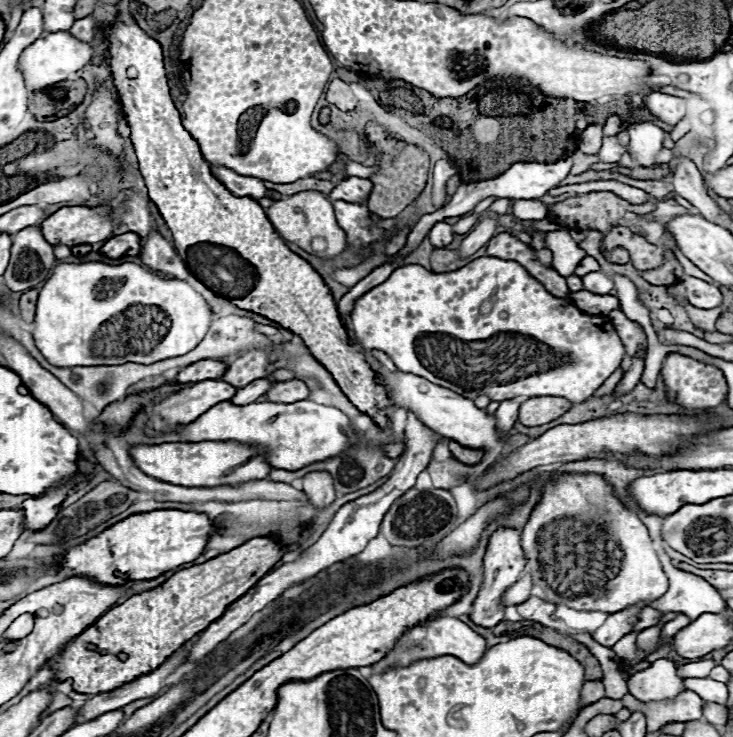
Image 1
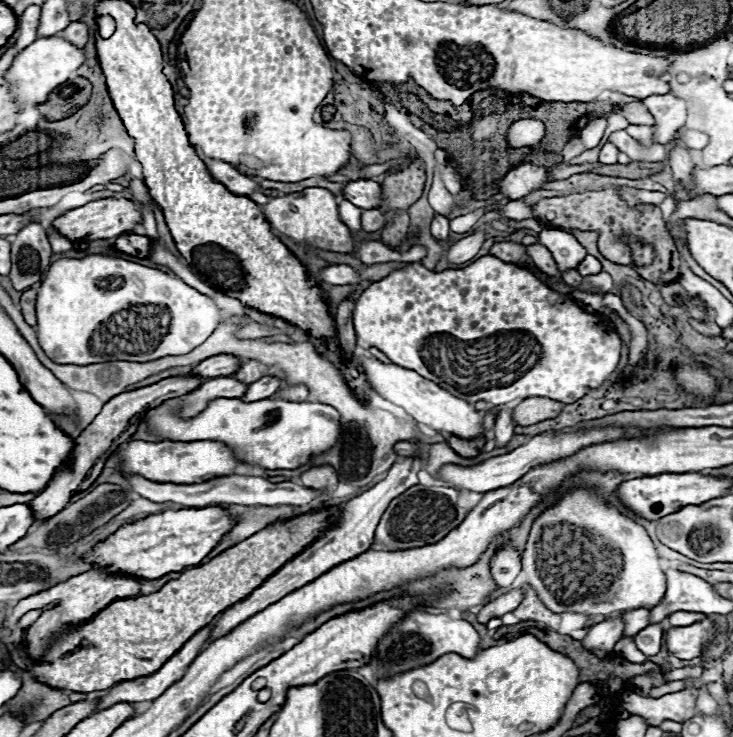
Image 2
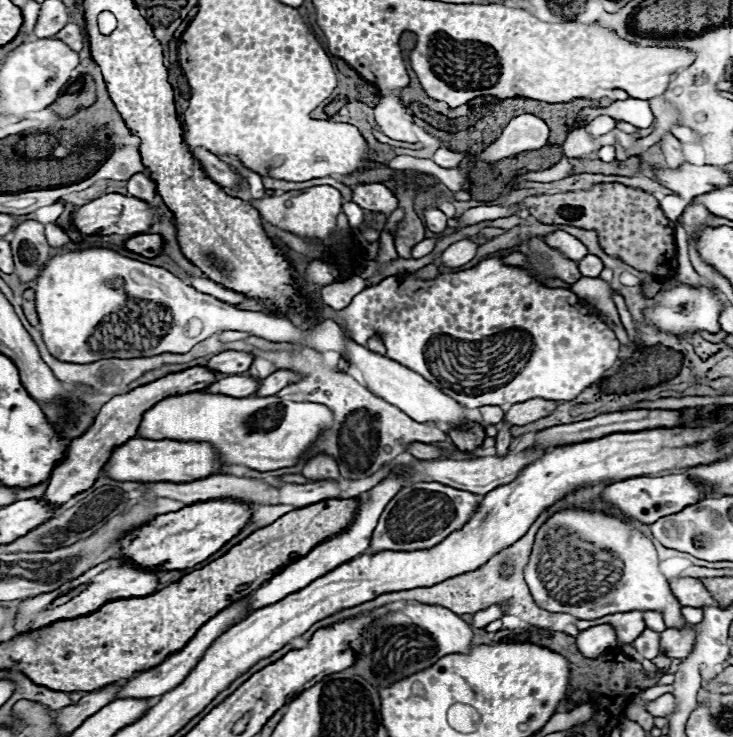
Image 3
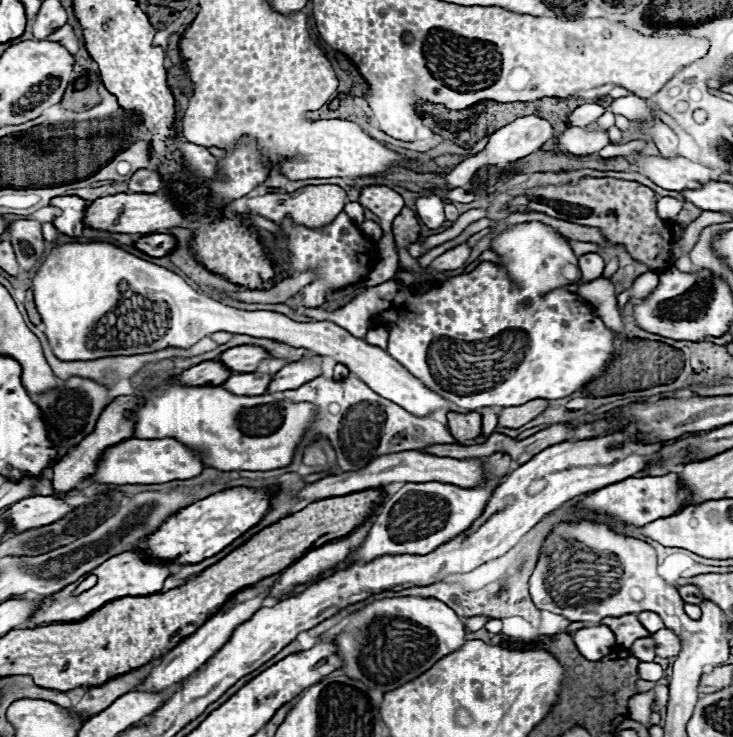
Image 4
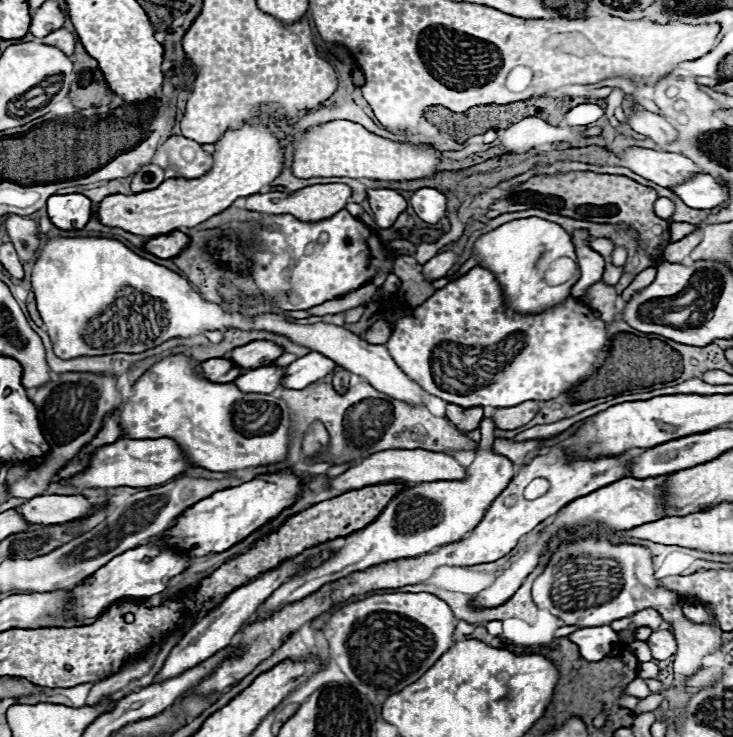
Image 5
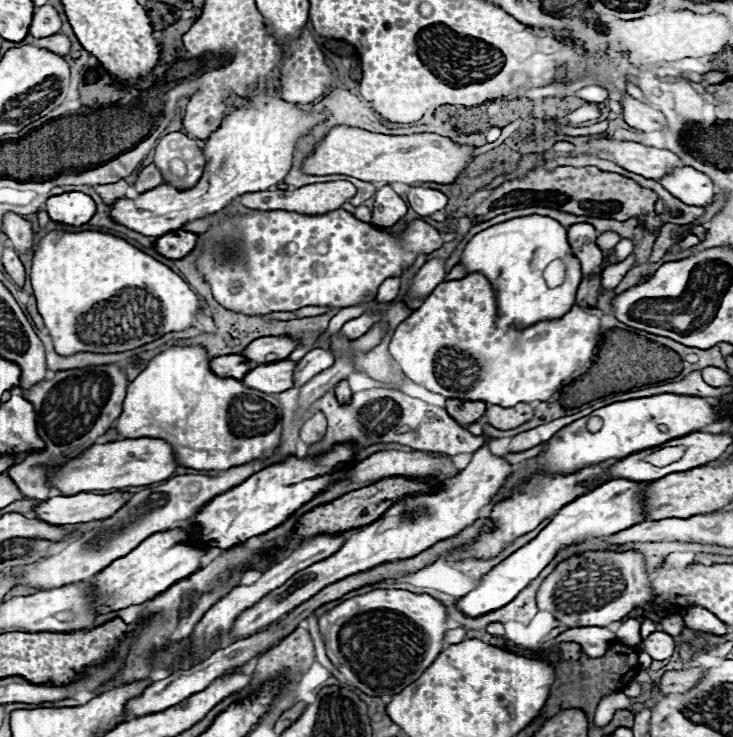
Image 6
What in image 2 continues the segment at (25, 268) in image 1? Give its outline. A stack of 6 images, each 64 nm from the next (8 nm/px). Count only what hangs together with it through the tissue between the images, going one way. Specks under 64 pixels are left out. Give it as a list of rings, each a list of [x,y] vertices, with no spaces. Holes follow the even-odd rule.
[[[42,224],[24,226],[12,242],[10,282],[16,290],[28,290],[40,282],[52,264],[52,248]]]

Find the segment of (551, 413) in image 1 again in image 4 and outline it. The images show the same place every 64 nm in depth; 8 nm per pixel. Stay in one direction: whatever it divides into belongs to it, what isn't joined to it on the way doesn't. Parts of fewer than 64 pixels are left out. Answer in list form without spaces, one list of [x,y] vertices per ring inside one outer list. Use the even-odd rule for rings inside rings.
[[[530,400],[528,404],[520,404],[520,406],[500,410],[498,422],[504,428],[520,428],[520,426],[528,424],[530,420],[534,420],[536,416],[540,416],[546,408],[548,408],[548,400]]]

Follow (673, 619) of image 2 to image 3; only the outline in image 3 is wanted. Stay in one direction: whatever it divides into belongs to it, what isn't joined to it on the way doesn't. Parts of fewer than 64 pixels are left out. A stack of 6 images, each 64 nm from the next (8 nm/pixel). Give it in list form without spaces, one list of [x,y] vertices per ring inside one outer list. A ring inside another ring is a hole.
[[[682,608],[682,618],[686,624],[698,624],[698,622],[702,622],[704,614],[700,608]]]

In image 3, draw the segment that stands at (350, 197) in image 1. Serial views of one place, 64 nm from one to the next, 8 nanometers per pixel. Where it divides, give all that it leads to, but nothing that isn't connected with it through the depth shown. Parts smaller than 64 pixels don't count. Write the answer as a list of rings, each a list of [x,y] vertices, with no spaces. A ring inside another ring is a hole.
[[[378,182],[352,186],[352,202],[364,210],[384,212],[388,216],[398,208],[396,196],[384,184],[378,184]]]

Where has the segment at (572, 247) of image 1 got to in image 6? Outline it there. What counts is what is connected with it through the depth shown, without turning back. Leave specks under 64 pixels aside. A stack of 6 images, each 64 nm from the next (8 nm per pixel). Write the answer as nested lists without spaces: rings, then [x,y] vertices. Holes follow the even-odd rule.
[[[606,232],[601,234],[597,240],[596,244],[602,251],[604,257],[607,257],[616,244],[620,241],[620,236],[614,232]]]

